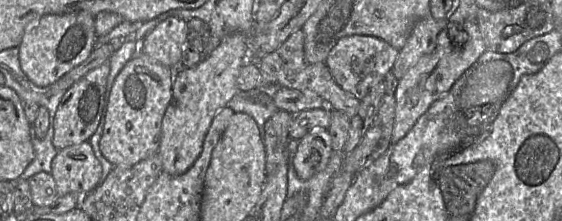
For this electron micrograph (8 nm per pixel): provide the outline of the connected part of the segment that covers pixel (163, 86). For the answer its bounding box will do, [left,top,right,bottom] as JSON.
[99,52,174,167]

